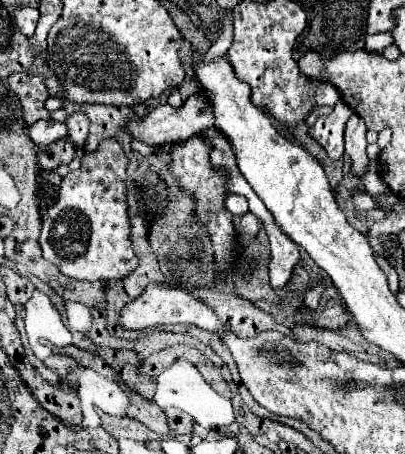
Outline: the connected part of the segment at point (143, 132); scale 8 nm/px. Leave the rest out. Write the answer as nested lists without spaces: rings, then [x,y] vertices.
[[[198,90],[196,94],[192,94],[188,100],[184,100],[182,106],[174,108],[168,104],[162,104],[158,108],[154,108],[144,120],[140,122],[130,122],[128,128],[132,132],[132,136],[136,140],[142,140],[150,146],[162,146],[162,144],[176,144],[176,142],[184,142],[194,134],[200,134],[206,128],[214,126],[214,112],[212,112],[212,104],[208,102],[208,96]]]

